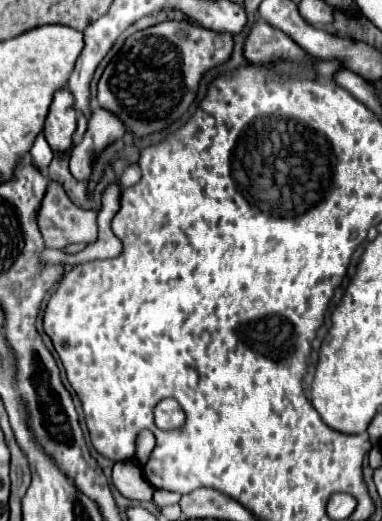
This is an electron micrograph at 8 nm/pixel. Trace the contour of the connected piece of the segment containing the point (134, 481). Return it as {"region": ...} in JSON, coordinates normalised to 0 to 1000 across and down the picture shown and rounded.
{"region":[[[306,887],[296,898],[296,929],[301,937],[338,960],[393,962],[406,944],[406,935],[398,933],[374,906],[348,894],[343,887]]]}

